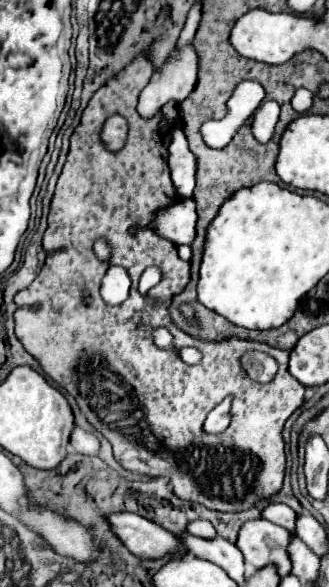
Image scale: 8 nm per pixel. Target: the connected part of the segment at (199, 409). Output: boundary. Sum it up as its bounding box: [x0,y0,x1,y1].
[16,56,306,512]

